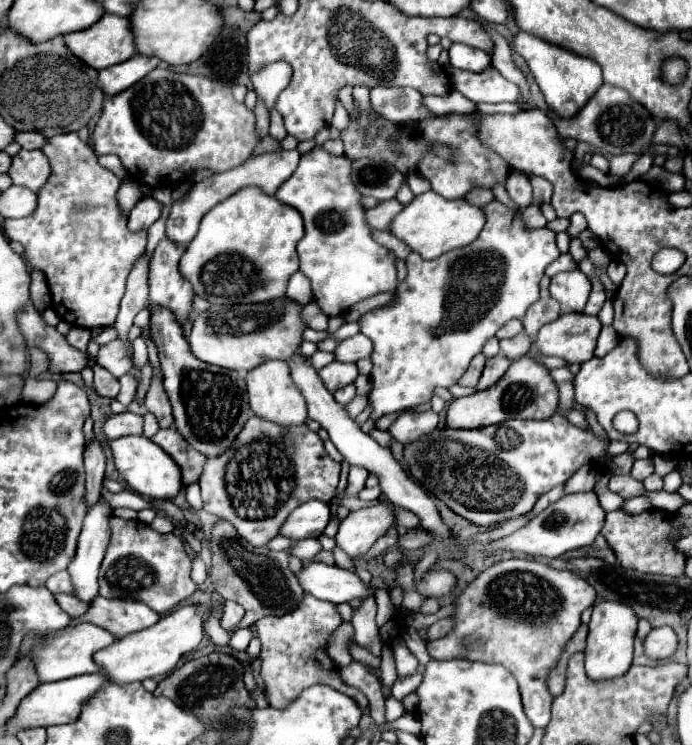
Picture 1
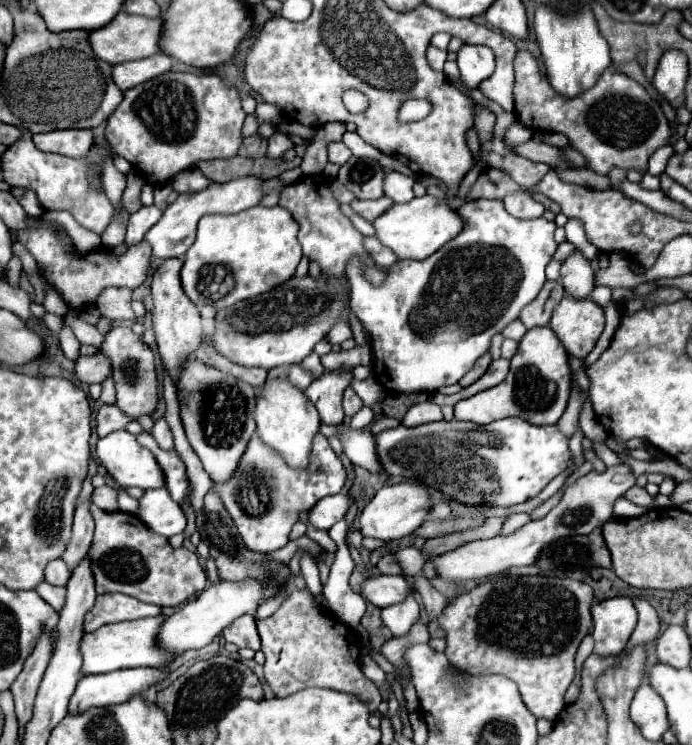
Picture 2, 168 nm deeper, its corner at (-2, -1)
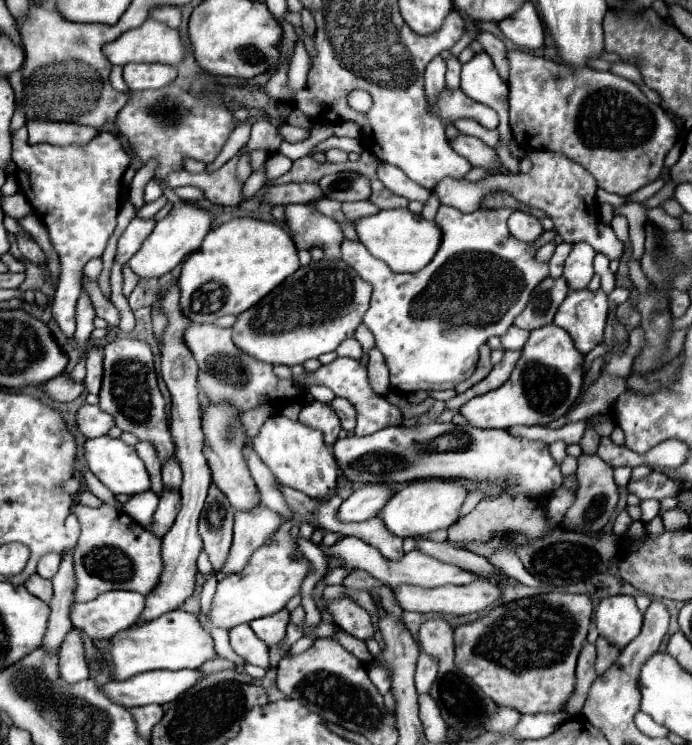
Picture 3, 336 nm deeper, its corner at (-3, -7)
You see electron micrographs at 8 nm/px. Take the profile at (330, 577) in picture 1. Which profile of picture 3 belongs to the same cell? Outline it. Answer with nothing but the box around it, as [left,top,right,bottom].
[394,580,500,616]

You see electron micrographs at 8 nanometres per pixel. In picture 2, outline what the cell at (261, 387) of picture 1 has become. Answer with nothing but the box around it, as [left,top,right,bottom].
[255,378,319,468]

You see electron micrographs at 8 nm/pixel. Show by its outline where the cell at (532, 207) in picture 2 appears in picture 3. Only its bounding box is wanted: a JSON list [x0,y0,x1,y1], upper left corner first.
[508,210,544,242]

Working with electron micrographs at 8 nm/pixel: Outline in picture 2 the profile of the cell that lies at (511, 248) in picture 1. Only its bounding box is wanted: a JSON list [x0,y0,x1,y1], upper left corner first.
[347,200,557,394]

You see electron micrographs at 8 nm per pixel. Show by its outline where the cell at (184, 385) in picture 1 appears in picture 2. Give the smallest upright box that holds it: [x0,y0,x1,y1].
[177,358,255,482]

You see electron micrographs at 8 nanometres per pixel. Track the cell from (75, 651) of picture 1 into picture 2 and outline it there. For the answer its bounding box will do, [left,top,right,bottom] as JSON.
[81,614,171,674]

